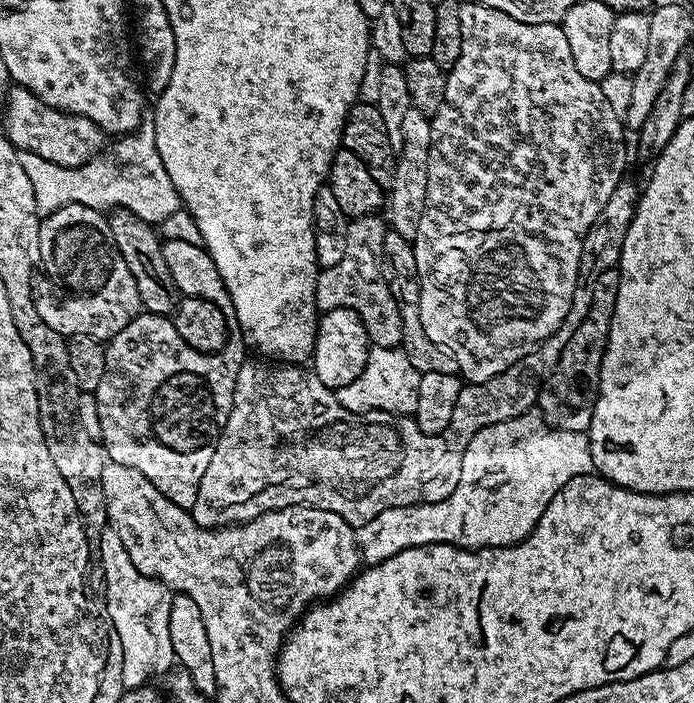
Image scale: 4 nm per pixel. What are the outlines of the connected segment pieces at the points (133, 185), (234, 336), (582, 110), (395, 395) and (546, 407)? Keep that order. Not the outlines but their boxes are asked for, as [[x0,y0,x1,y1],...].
[[18,114,181,226],[95,239,248,510],[411,2,628,384],[335,347,421,416],[538,268,620,433]]

